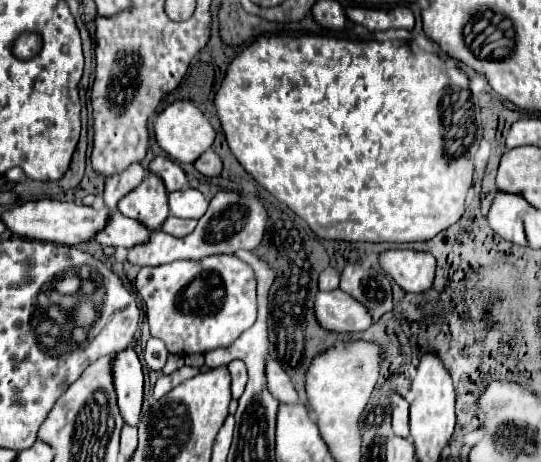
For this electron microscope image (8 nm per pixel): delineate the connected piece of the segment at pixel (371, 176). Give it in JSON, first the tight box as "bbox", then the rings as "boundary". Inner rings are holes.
{"bbox":[215,34,479,243],"boundary":[[[273,34],[257,37],[253,45],[245,47],[237,57],[229,63],[225,79],[215,93],[215,109],[223,133],[227,137],[227,145],[239,165],[277,201],[287,205],[293,213],[297,213],[311,231],[321,239],[333,241],[371,241],[371,243],[405,243],[405,241],[429,241],[437,233],[455,225],[463,215],[463,205],[467,191],[471,189],[473,175],[473,157],[479,147],[477,139],[477,121],[475,121],[475,105],[469,93],[469,81],[457,67],[449,67],[439,55],[419,49],[415,43],[405,41],[359,41],[353,38],[337,38],[320,34],[286,35]],[[445,101],[459,101],[457,115],[447,113],[447,107],[441,107]],[[443,127],[457,127],[457,155],[449,157],[445,151]]]}

